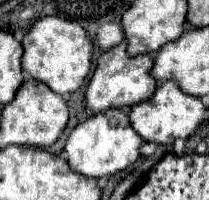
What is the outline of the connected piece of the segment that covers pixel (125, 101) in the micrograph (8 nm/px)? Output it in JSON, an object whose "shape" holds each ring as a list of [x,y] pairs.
{"shape":[[[126,41],[118,43],[116,47],[108,49],[106,53],[102,53],[102,57],[98,59],[96,71],[88,83],[86,89],[86,109],[88,115],[96,115],[100,111],[106,111],[108,107],[130,107],[136,105],[140,101],[146,101],[152,97],[152,93],[158,87],[158,81],[150,75],[152,67],[154,67],[154,59],[152,55],[138,55],[138,57],[130,57],[126,53]]]}

